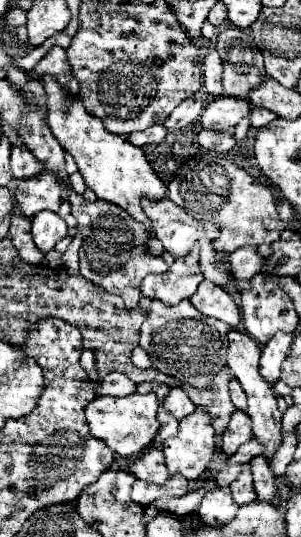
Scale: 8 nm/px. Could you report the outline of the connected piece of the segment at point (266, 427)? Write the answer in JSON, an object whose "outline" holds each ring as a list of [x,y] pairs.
{"outline":[[[233,329],[227,333],[227,339],[229,339],[229,347],[231,347],[231,353],[227,355],[227,365],[231,369],[231,373],[239,379],[245,395],[247,395],[247,415],[251,417],[253,421],[253,435],[255,439],[259,439],[263,445],[265,445],[265,451],[263,455],[267,459],[273,457],[273,453],[277,451],[279,443],[281,443],[281,411],[277,409],[277,397],[273,393],[273,387],[267,385],[267,381],[263,381],[261,373],[259,373],[259,357],[261,357],[261,347],[257,341],[253,341],[247,333],[239,331],[239,329]]]}

